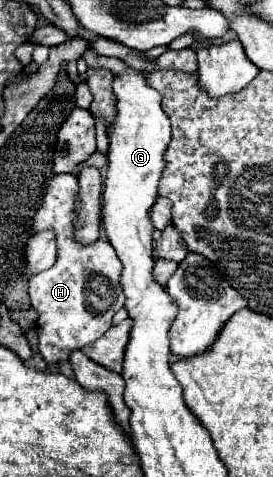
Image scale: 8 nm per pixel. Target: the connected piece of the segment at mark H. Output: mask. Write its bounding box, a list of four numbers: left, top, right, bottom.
[29,176,125,366]

